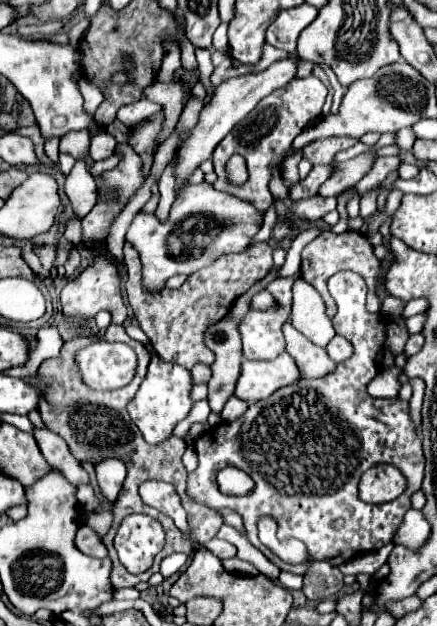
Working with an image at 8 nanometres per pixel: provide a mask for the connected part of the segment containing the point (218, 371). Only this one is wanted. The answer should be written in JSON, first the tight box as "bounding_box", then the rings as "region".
{"bounding_box":[205,267,279,414],"region":[[[273,267],[269,273],[255,285],[253,285],[241,298],[239,302],[235,302],[235,308],[231,312],[231,316],[211,324],[207,330],[205,330],[205,346],[209,346],[209,350],[213,350],[215,354],[215,361],[211,366],[212,376],[209,380],[207,400],[209,400],[209,406],[211,406],[211,412],[215,414],[221,414],[225,402],[231,398],[234,394],[235,384],[239,378],[239,372],[241,372],[241,360],[243,360],[243,354],[241,354],[241,334],[237,334],[237,318],[243,318],[249,310],[251,310],[251,296],[265,290],[272,280],[277,277],[279,268]]]}

